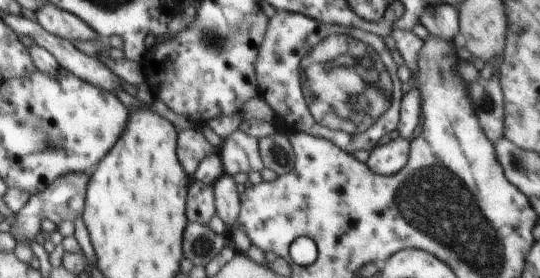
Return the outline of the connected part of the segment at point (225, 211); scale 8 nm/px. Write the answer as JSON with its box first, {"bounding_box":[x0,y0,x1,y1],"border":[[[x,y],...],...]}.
{"bounding_box":[212,174,241,230],"border":[[[228,174],[218,178],[212,185],[215,197],[216,214],[224,221],[228,229],[235,230],[241,208],[238,185]]]}

